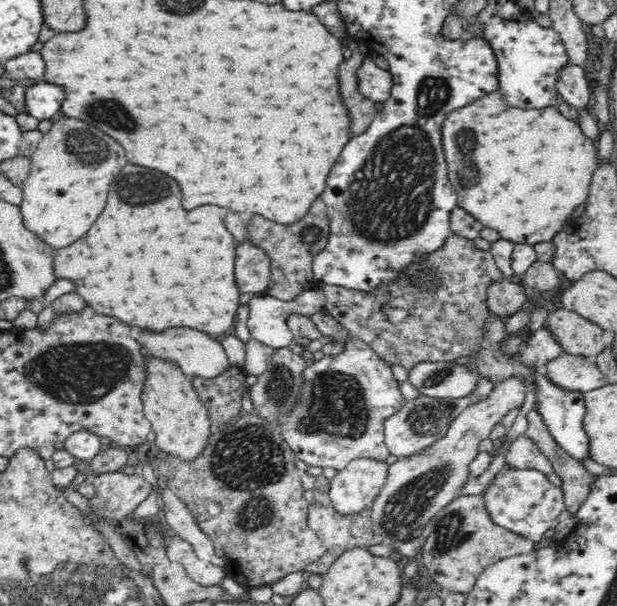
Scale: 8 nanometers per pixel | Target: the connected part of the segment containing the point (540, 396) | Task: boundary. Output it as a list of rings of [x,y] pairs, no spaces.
[[[533,373],[531,378],[532,389],[535,389],[535,398],[532,402],[537,405],[537,412],[541,414],[547,430],[555,438],[555,441],[568,453],[571,457],[580,462],[589,459],[589,436],[584,430],[582,421],[585,415],[585,402],[582,393],[578,391],[567,391],[563,388],[555,386],[547,375],[543,373]]]

